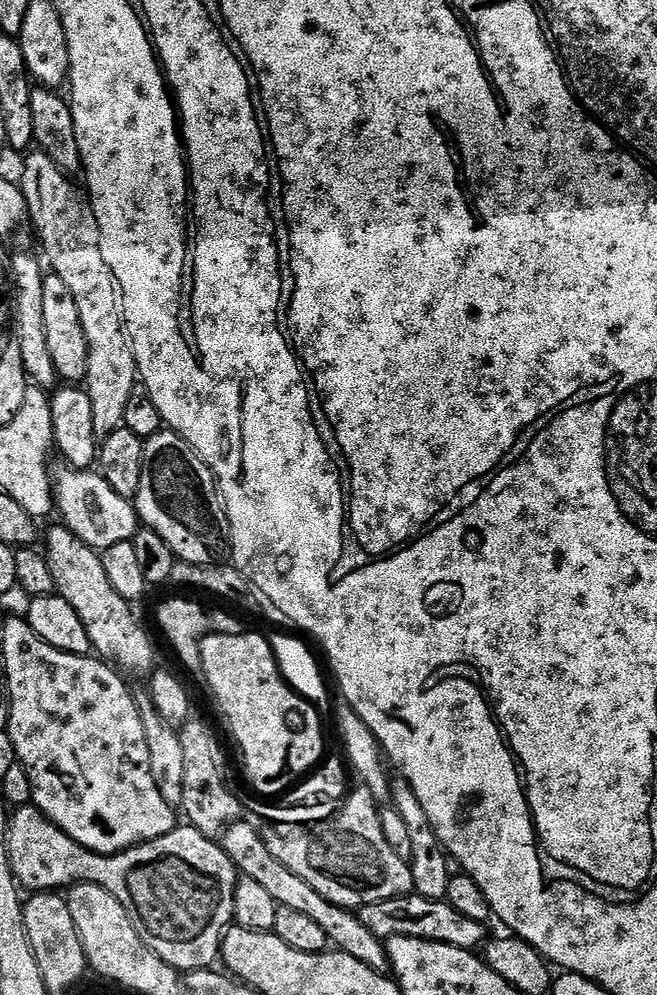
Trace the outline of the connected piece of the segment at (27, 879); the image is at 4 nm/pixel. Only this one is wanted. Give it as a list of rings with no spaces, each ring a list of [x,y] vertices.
[[[25,806],[17,808],[8,816],[8,834],[3,837],[8,847],[8,865],[12,871],[12,876],[21,889],[27,890],[29,893],[38,892],[56,892],[57,890],[68,890],[78,884],[97,884],[102,886],[102,890],[106,890],[114,898],[118,898],[118,902],[122,907],[130,913],[134,930],[138,930],[141,942],[147,946],[154,954],[158,954],[158,958],[162,958],[162,962],[166,962],[172,968],[181,974],[189,972],[198,972],[208,970],[213,967],[212,964],[221,959],[222,945],[224,943],[224,934],[226,929],[233,923],[232,915],[234,914],[234,890],[236,889],[236,881],[238,873],[234,862],[224,853],[223,847],[213,837],[204,836],[196,828],[191,826],[177,826],[170,834],[162,834],[162,838],[154,838],[145,844],[136,844],[132,848],[128,848],[124,852],[116,852],[113,856],[103,856],[94,850],[90,850],[86,846],[82,846],[78,842],[74,842],[74,838],[70,838],[59,828],[50,817],[44,815],[39,808],[35,806]]]

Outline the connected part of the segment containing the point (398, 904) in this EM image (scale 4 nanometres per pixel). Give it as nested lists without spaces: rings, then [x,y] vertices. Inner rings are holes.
[[[417,894],[402,898],[386,898],[382,902],[367,904],[365,908],[359,909],[358,915],[362,926],[366,926],[370,934],[374,934],[379,940],[385,942],[395,936],[434,939],[450,946],[458,946],[467,952],[476,952],[490,936],[484,922],[474,921],[473,918],[460,914],[447,902],[434,903],[430,898]]]

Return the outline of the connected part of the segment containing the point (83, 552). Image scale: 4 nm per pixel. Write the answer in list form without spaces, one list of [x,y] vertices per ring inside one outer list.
[[[56,522],[48,532],[46,555],[50,574],[54,574],[55,595],[66,598],[66,602],[74,606],[82,626],[86,626],[86,634],[90,634],[93,649],[117,669],[147,677],[158,664],[152,640],[140,629],[132,613],[133,605],[124,600],[114,586],[110,586],[110,578],[106,578],[106,570],[100,561],[101,553],[86,546],[86,542],[82,542],[82,538],[64,527],[63,523]]]

